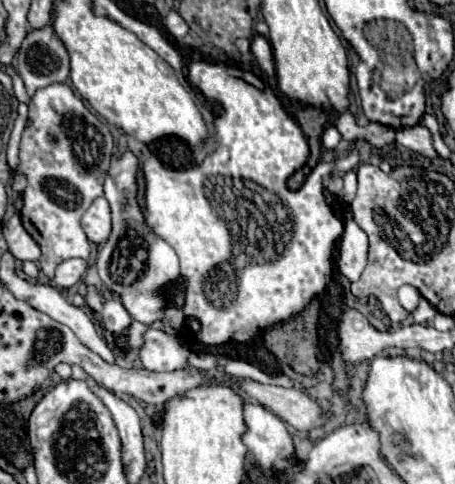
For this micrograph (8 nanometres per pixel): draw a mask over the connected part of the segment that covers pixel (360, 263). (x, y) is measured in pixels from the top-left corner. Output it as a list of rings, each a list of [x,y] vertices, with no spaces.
[[[347,219],[339,241],[339,271],[347,279],[357,281],[367,263],[367,251],[369,239],[365,231],[361,231],[361,227],[357,227],[353,219]]]

